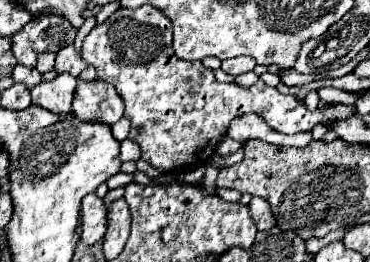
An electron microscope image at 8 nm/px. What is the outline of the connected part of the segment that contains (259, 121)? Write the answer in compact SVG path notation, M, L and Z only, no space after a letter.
M246 113L242 117L236 117L230 123L228 135L236 141L248 141L248 139L260 139L272 145L290 145L290 147L304 147L308 145L308 141L312 139L310 131L304 133L294 133L294 135L286 135L280 131L270 129L270 125L266 125L266 121L262 117L258 117L256 113Z

